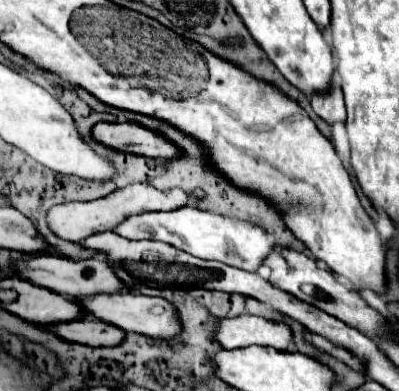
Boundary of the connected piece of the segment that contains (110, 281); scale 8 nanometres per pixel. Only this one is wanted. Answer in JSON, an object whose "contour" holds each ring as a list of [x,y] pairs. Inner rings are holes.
{"contour":[[[40,254],[36,256],[34,260],[30,262],[20,262],[16,264],[18,268],[18,274],[22,278],[26,278],[28,282],[36,284],[36,286],[44,286],[52,292],[58,292],[58,294],[64,294],[64,296],[94,296],[94,294],[126,294],[126,292],[132,292],[130,284],[122,282],[118,276],[116,276],[116,270],[100,260],[100,258],[88,258],[88,260],[66,260],[66,258],[58,258],[58,256],[52,256],[52,254]]]}

